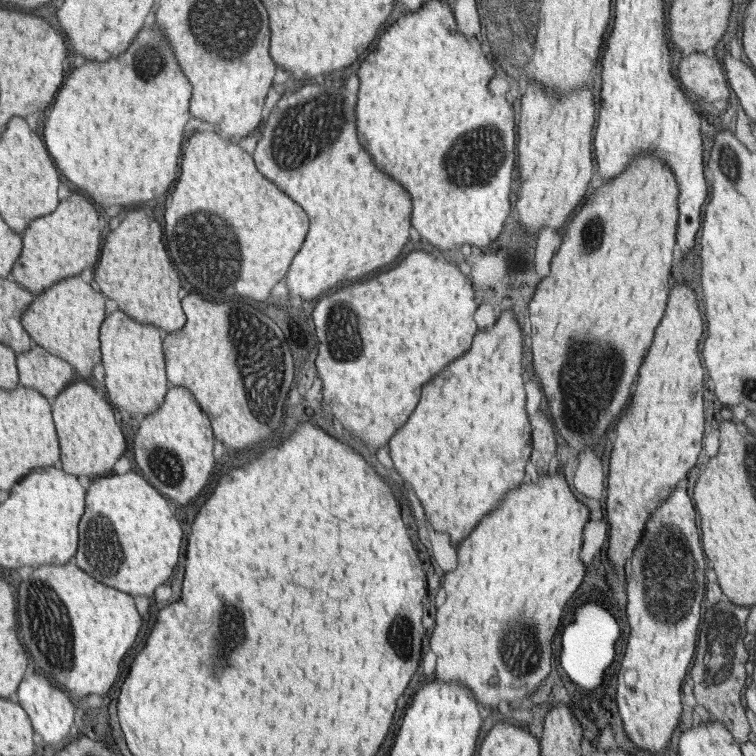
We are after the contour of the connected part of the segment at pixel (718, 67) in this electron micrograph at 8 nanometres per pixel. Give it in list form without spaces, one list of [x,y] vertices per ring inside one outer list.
[[[705,52],[690,53],[689,55],[684,55],[678,65],[678,79],[682,81],[682,87],[694,92],[703,101],[712,102],[716,105],[722,105],[720,98],[728,98],[728,94],[730,94],[726,77],[724,76],[724,70],[722,70],[722,64],[720,64],[720,60],[715,54]]]

